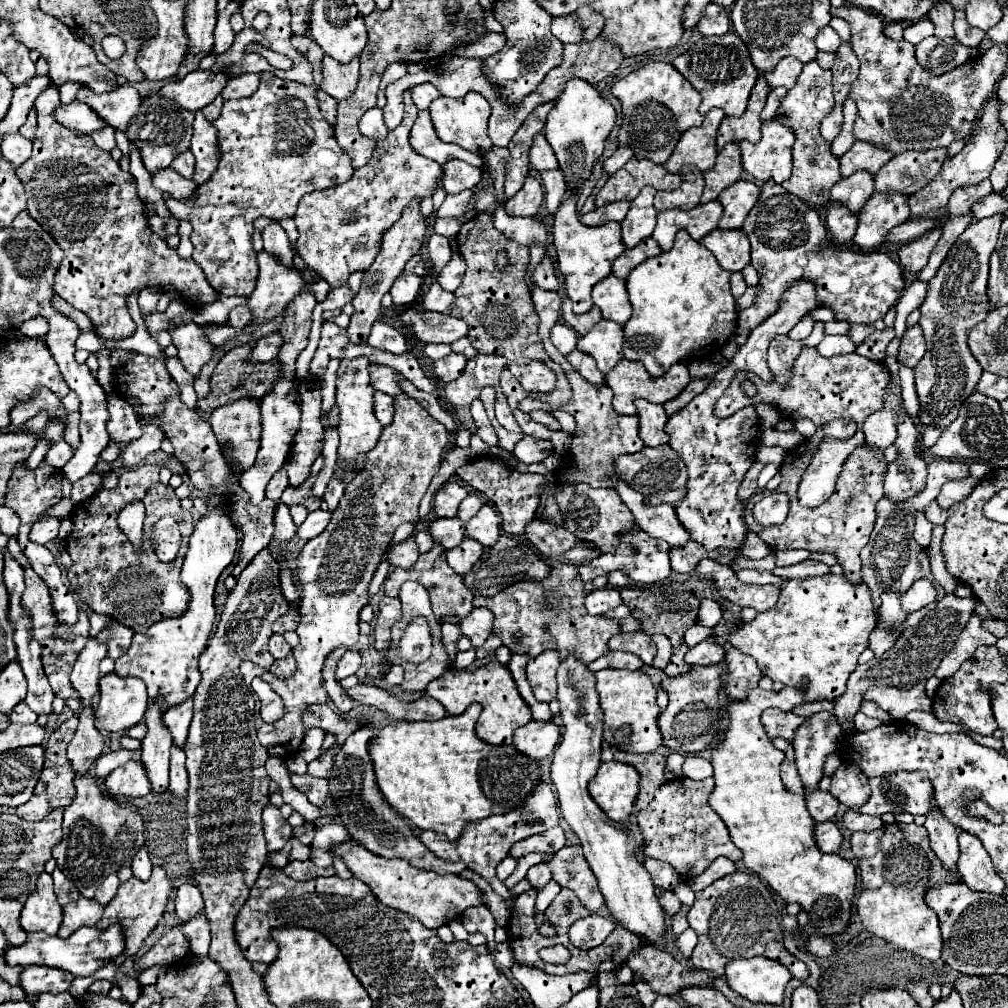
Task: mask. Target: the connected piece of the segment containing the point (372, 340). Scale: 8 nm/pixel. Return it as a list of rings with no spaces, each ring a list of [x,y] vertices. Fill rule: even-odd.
[[[376,321],[376,325],[372,327],[372,333],[370,333],[366,343],[370,347],[374,347],[374,349],[390,351],[394,355],[406,353],[406,339],[404,339],[404,335],[398,329],[394,329],[392,325],[382,323],[382,321]]]

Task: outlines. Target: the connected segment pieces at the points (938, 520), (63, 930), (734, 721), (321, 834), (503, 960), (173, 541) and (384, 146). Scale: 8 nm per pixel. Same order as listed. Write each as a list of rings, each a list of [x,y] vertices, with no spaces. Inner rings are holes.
[[[932,501],[924,513],[926,513],[928,521],[932,521],[934,525],[944,525],[944,521],[948,519],[948,511],[942,509],[936,501]]]
[[[86,897],[68,903],[68,907],[64,907],[64,921],[60,925],[58,935],[62,939],[68,939],[80,927],[94,927],[100,921],[102,911],[104,911],[102,905],[96,905],[94,899],[86,899]]]
[[[760,687],[752,689],[746,699],[740,701],[728,701],[728,725],[724,729],[722,741],[712,751],[712,765],[714,765],[714,791],[708,797],[710,807],[720,815],[724,825],[730,831],[732,841],[736,847],[744,853],[744,865],[754,871],[760,879],[764,879],[786,903],[798,903],[802,909],[810,915],[810,927],[816,929],[818,935],[836,935],[842,933],[852,915],[852,897],[856,889],[856,869],[850,861],[842,859],[840,855],[824,855],[820,849],[816,849],[816,843],[812,841],[812,829],[814,821],[806,809],[804,795],[788,793],[782,787],[780,779],[780,763],[784,761],[784,753],[778,751],[760,721],[762,711],[768,708],[778,708],[782,711],[791,711],[796,705],[800,705],[804,699],[802,689],[782,689],[780,693],[764,691]]]
[[[330,823],[330,825],[324,825],[316,831],[314,835],[314,841],[312,841],[312,847],[322,847],[322,849],[328,849],[330,845],[336,845],[336,843],[346,843],[352,839],[348,837],[348,833],[344,831],[342,825],[336,825],[336,823]]]
[[[500,943],[498,947],[496,947],[496,951],[494,951],[494,957],[496,957],[496,961],[502,965],[502,967],[506,967],[506,969],[510,969],[516,961],[514,961],[514,955],[512,955],[512,949],[510,949],[510,945],[508,943]]]
[[[162,517],[154,523],[154,529],[152,529],[152,547],[158,555],[160,561],[164,563],[172,563],[176,557],[178,557],[178,549],[180,549],[180,531],[178,531],[178,525],[172,517]]]
[[[404,91],[404,119],[402,123],[392,129],[386,139],[380,139],[374,155],[370,159],[368,165],[360,167],[354,171],[354,175],[342,183],[342,185],[334,185],[330,189],[322,189],[320,193],[310,193],[308,197],[302,197],[298,211],[296,211],[296,225],[300,231],[300,239],[296,243],[300,257],[304,259],[304,263],[320,273],[320,277],[330,283],[330,287],[342,287],[348,281],[348,275],[354,271],[368,271],[368,267],[374,263],[378,251],[380,251],[380,243],[382,243],[382,235],[384,231],[390,229],[390,225],[394,225],[394,221],[398,221],[408,201],[412,201],[414,197],[430,197],[432,189],[436,189],[436,181],[438,177],[442,177],[442,167],[436,165],[434,161],[426,159],[426,157],[416,153],[410,143],[408,143],[408,133],[416,121],[418,109],[412,103],[412,95],[410,91]],[[346,211],[356,211],[356,219],[346,221]]]

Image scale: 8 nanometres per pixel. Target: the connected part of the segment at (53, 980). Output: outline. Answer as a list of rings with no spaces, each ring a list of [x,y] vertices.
[[[24,967],[20,973],[20,987],[26,991],[26,997],[40,995],[40,993],[62,993],[68,991],[74,977],[64,973],[62,969],[48,969],[48,967]]]

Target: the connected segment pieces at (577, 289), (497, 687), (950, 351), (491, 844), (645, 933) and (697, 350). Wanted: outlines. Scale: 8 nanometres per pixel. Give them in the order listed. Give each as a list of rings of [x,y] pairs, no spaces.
[[[572,197],[572,201],[566,199],[558,207],[558,211],[554,215],[554,233],[552,235],[554,235],[556,257],[560,263],[558,269],[564,277],[566,295],[574,303],[574,313],[586,313],[592,307],[590,291],[592,291],[594,283],[598,283],[610,275],[612,261],[624,251],[624,243],[622,243],[622,235],[620,235],[620,223],[606,223],[600,227],[582,225],[576,215],[576,199],[578,197]]]
[[[492,661],[476,671],[456,671],[450,665],[448,671],[444,671],[428,685],[428,695],[440,701],[446,711],[454,716],[462,714],[470,703],[480,703],[482,713],[476,723],[476,735],[490,745],[510,745],[514,731],[532,721],[532,713],[528,713],[528,705],[524,705],[512,675],[498,661]]]
[[[992,215],[988,219],[972,221],[956,239],[938,273],[928,283],[926,299],[920,305],[920,327],[926,337],[926,355],[914,371],[920,403],[920,425],[946,429],[958,417],[962,403],[976,391],[976,383],[980,381],[982,367],[974,361],[966,343],[966,335],[968,329],[984,321],[992,309],[986,297],[988,261],[996,247],[1002,219],[1004,215]]]
[[[540,781],[534,791],[530,793],[530,797],[518,805],[516,809],[510,809],[508,813],[502,813],[502,815],[492,815],[492,817],[486,817],[484,821],[476,821],[476,823],[468,823],[462,837],[456,839],[456,841],[448,841],[446,837],[438,835],[438,833],[432,833],[432,831],[422,831],[420,833],[420,841],[432,851],[436,853],[436,857],[440,859],[448,859],[448,861],[464,861],[468,865],[468,869],[472,869],[474,873],[478,873],[480,877],[484,877],[492,889],[504,897],[508,901],[508,905],[514,903],[514,897],[510,895],[510,889],[496,877],[496,867],[506,855],[508,855],[508,849],[518,843],[520,839],[526,839],[530,835],[536,835],[536,833],[544,833],[546,829],[552,829],[560,823],[560,817],[558,817],[558,801],[552,793],[552,789],[548,787],[548,783]]]
[[[566,657],[558,667],[558,701],[564,725],[564,739],[556,747],[554,761],[552,761],[552,783],[558,791],[558,801],[568,821],[570,829],[580,837],[584,847],[584,857],[598,879],[600,893],[604,895],[606,907],[610,909],[612,917],[604,919],[600,915],[590,915],[586,919],[576,921],[570,931],[570,943],[578,949],[594,949],[606,941],[606,937],[614,931],[616,925],[622,925],[630,933],[642,937],[656,949],[666,949],[664,933],[664,911],[658,903],[656,887],[652,883],[652,875],[638,863],[634,855],[634,837],[628,831],[618,831],[616,823],[612,823],[600,807],[588,795],[588,781],[596,775],[600,767],[600,745],[602,745],[602,713],[600,703],[596,697],[596,681],[592,671],[586,665],[580,665],[576,657]]]
[[[680,231],[674,239],[674,247],[668,253],[660,253],[654,259],[640,263],[628,277],[626,289],[632,303],[632,315],[624,329],[624,359],[640,361],[652,377],[664,375],[674,363],[686,357],[714,355],[728,343],[734,333],[738,311],[730,293],[730,273],[724,271],[716,257],[700,243],[696,243],[686,231]]]

